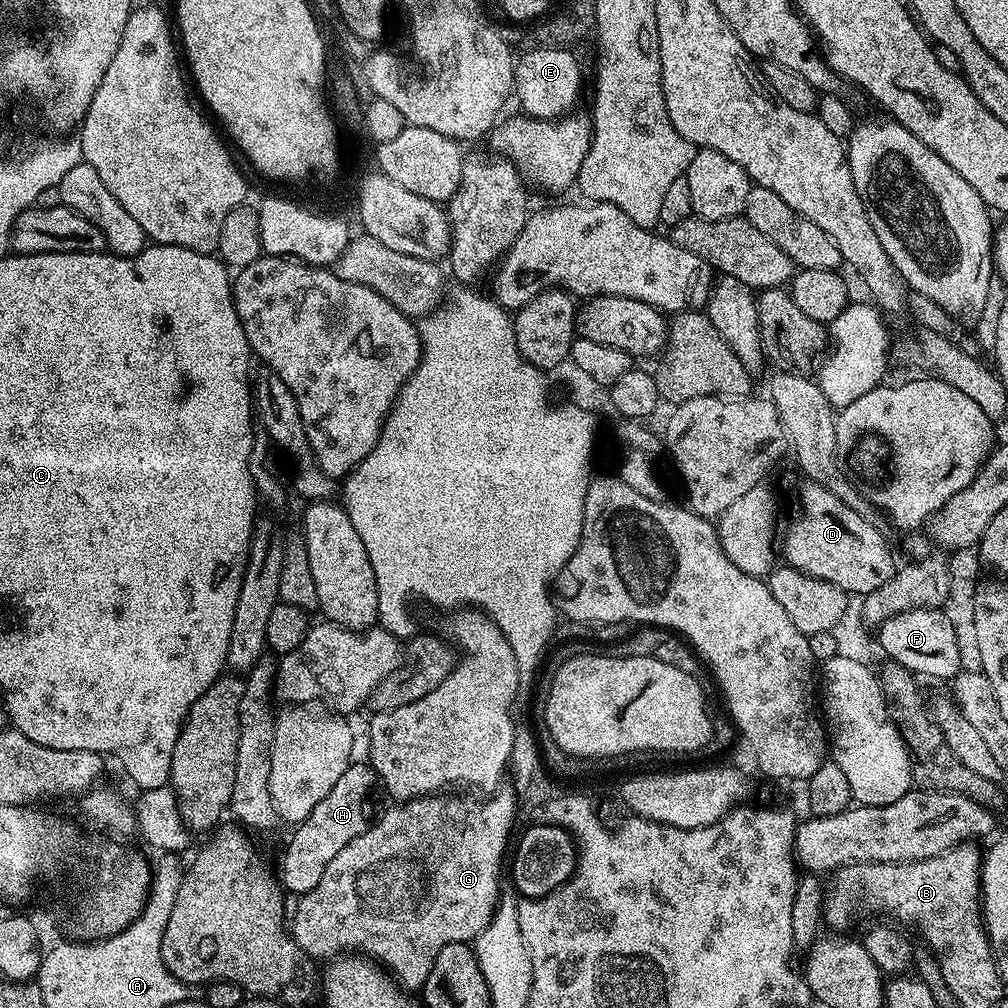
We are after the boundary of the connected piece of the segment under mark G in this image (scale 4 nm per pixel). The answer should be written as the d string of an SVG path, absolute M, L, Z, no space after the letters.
M500 790L491 798L484 798L481 804L472 800L440 800L444 798L421 798L397 803L396 808L388 808L381 814L380 820L373 819L368 828L354 842L342 846L338 855L326 866L326 874L318 881L314 890L303 893L298 902L298 912L290 923L290 935L297 946L317 961L327 961L329 958L339 957L341 954L363 954L371 958L377 965L390 970L390 976L401 989L423 989L426 978L434 966L434 956L447 944L463 944L475 941L476 935L490 922L496 905L502 895L500 889L500 867L505 867L504 851L508 848L508 839L512 836L512 823L516 820L517 797L511 791Z

